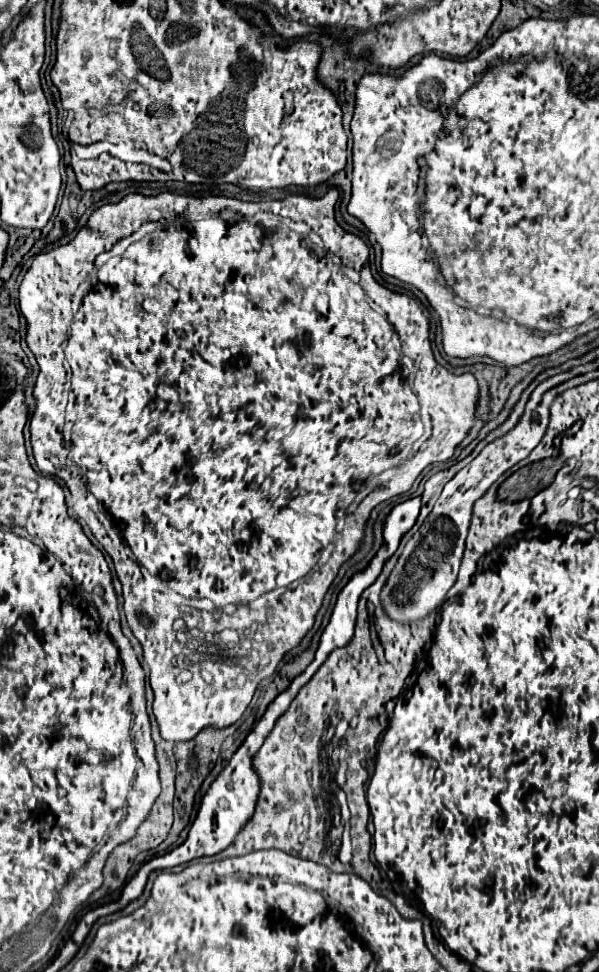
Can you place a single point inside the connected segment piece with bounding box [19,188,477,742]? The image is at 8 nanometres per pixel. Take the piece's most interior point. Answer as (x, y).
(291, 428)

